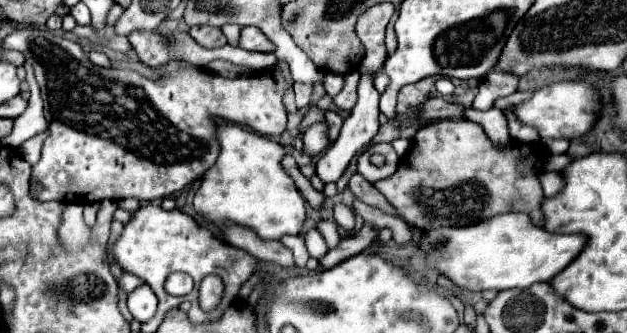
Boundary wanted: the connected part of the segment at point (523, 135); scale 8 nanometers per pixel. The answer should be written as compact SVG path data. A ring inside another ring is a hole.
M507 113L507 121L509 121L509 133L511 133L513 141L517 141L517 143L537 143L539 141L537 131L533 127L521 125L511 113Z

